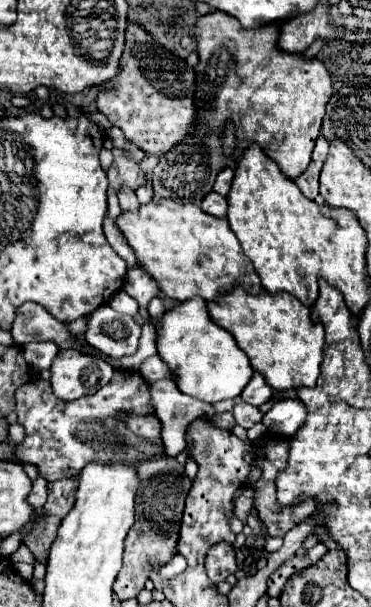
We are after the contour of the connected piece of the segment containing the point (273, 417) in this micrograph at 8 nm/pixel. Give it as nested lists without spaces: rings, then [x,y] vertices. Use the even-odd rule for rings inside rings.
[[[286,398],[276,402],[270,412],[266,412],[264,416],[264,426],[272,432],[272,434],[282,434],[282,436],[292,436],[294,430],[298,430],[304,420],[306,420],[306,408],[302,406],[302,402],[298,402],[296,398]]]

